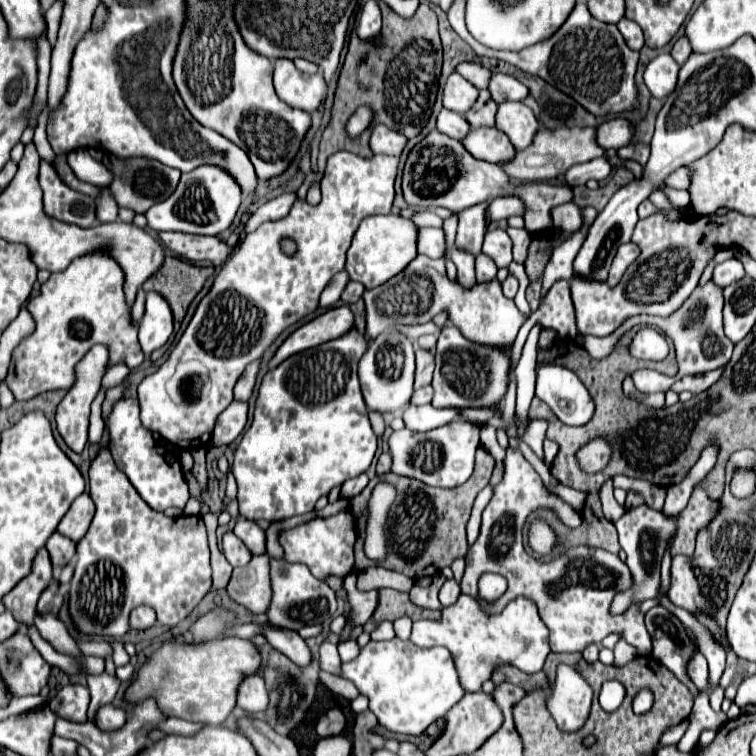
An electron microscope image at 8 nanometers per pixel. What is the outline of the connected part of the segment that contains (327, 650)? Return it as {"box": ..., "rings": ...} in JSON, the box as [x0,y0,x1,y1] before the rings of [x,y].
{"box":[320,641,342,675],"rings":[[[326,641],[326,643],[320,647],[320,667],[322,667],[322,671],[328,671],[328,673],[332,673],[332,675],[340,675],[340,665],[342,665],[342,661],[340,661],[338,651],[336,651],[334,647],[336,647],[336,645],[330,643],[330,641]]]}

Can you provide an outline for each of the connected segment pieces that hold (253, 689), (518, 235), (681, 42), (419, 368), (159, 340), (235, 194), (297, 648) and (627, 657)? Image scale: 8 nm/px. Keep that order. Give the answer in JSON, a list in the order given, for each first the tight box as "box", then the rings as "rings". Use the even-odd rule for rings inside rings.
[{"box":[238,675,268,715],"rings":[[[260,675],[246,677],[240,685],[238,693],[238,707],[250,715],[260,715],[268,709],[268,689]]]},{"box":[506,227,530,257],"rings":[[[508,227],[506,233],[510,235],[510,239],[514,243],[514,257],[526,257],[526,249],[530,245],[530,235],[524,229],[512,229],[512,227]]]},{"box":[672,37,692,65],"rings":[[[680,37],[680,39],[674,43],[674,47],[672,47],[672,57],[674,57],[680,65],[684,65],[684,61],[690,57],[690,53],[692,53],[692,49],[690,49],[690,43],[688,43],[686,37]]]},{"box":[414,347,434,387],"rings":[[[416,347],[416,383],[414,387],[426,387],[432,383],[432,373],[434,373],[434,355],[428,349]]]},{"box":[138,291,174,353],"rings":[[[150,291],[146,295],[146,313],[140,321],[140,333],[138,333],[144,353],[160,349],[172,335],[172,329],[174,319],[168,301],[160,293]]]},{"box":[144,165,242,235],"rings":[[[204,165],[190,173],[184,173],[176,191],[170,195],[170,199],[152,205],[152,209],[144,213],[148,221],[146,229],[186,231],[186,233],[194,229],[194,233],[198,235],[220,235],[232,225],[236,211],[240,207],[240,199],[242,199],[240,187],[226,171],[212,165]]]},{"box":[264,627,312,667],"rings":[[[268,627],[264,631],[264,637],[268,639],[268,643],[284,653],[286,657],[290,657],[296,665],[304,667],[308,665],[308,661],[312,661],[312,651],[310,647],[306,645],[306,641],[296,633],[296,631],[290,631],[290,629],[276,629],[276,627]]]},{"box":[614,639,640,667],"rings":[[[622,639],[616,643],[616,647],[614,647],[614,661],[616,661],[616,665],[618,667],[622,667],[622,665],[626,665],[626,663],[630,663],[632,659],[636,659],[640,655],[640,651],[636,649],[636,647],[632,647],[632,645],[628,645],[628,643],[624,643]]]}]

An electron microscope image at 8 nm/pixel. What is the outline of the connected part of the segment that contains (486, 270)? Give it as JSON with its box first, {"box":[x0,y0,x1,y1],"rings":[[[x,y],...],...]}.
{"box":[476,253,498,283],"rings":[[[482,253],[476,257],[476,281],[478,283],[488,283],[488,281],[496,279],[496,271],[498,269],[490,257],[486,257]]]}

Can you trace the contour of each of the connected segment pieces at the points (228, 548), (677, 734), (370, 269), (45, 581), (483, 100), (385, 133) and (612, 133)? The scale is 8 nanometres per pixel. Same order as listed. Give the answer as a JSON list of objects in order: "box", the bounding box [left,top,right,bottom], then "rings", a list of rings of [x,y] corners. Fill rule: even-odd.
[{"box":[222,531,252,567],"rings":[[[228,531],[224,535],[222,551],[224,551],[224,555],[232,567],[244,567],[252,559],[252,553],[248,553],[248,549],[244,549],[244,543],[232,531]]]},{"box":[660,721,688,745],"rings":[[[682,721],[680,725],[676,725],[674,729],[668,729],[664,735],[662,735],[662,739],[660,739],[660,745],[670,745],[670,743],[678,743],[680,741],[680,737],[684,735],[684,731],[686,731],[686,727],[688,727],[688,721]]]},{"box":[346,215,418,289],"rings":[[[398,215],[366,217],[360,223],[358,233],[354,235],[352,245],[348,249],[346,271],[350,279],[362,283],[366,289],[372,289],[390,281],[396,273],[404,271],[404,267],[408,267],[408,263],[418,255],[416,233],[418,233],[418,227],[412,223],[412,219],[406,219],[406,217],[398,217]]]},{"box":[2,549,54,627],"rings":[[[40,549],[34,559],[32,573],[28,577],[24,577],[2,601],[6,605],[6,611],[10,611],[14,615],[18,625],[28,627],[34,623],[36,603],[38,603],[42,591],[52,581],[54,581],[54,575],[52,575],[52,563],[50,563],[48,551]]]},{"box":[464,91,498,129],"rings":[[[480,91],[476,105],[464,117],[468,119],[468,123],[474,129],[476,127],[494,127],[496,125],[496,109],[498,109],[498,103],[492,101],[492,95],[488,91]]]},{"box":[370,125,408,155],"rings":[[[376,125],[370,137],[370,147],[374,153],[386,153],[386,155],[400,155],[406,147],[408,139],[396,131],[390,131],[382,125]]]},{"box":[598,117,634,149],"rings":[[[618,117],[598,127],[598,143],[604,149],[620,149],[626,147],[634,139],[634,127],[628,119]]]}]

